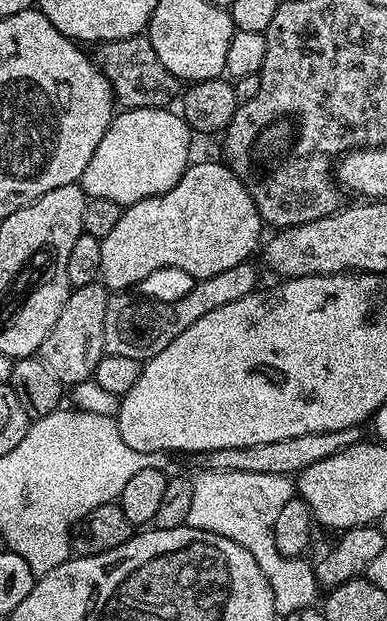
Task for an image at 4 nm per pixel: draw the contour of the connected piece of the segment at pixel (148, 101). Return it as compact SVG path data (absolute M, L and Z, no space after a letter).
M149 35L129 36L123 40L107 40L97 45L98 69L108 78L114 91L114 99L123 109L164 108L180 92L180 81L156 58Z

